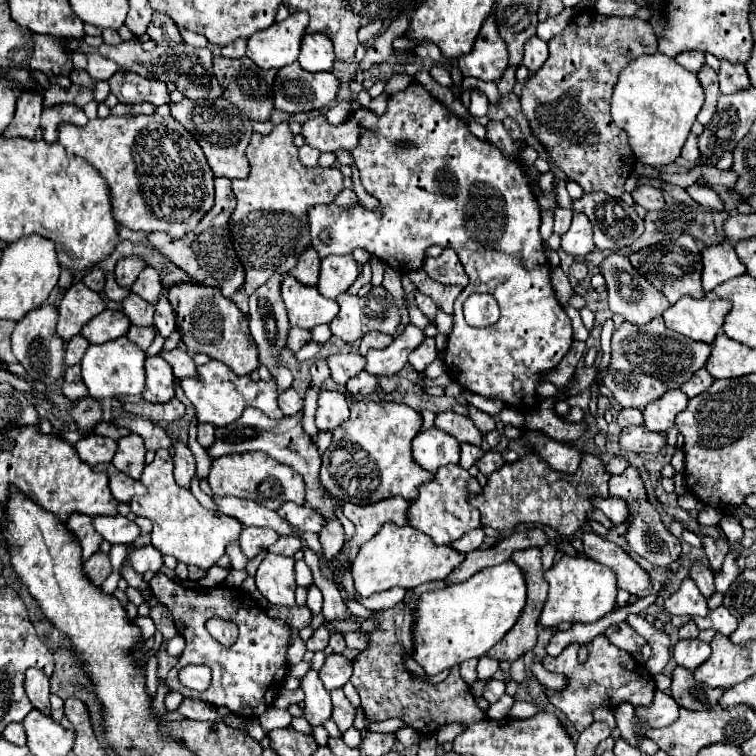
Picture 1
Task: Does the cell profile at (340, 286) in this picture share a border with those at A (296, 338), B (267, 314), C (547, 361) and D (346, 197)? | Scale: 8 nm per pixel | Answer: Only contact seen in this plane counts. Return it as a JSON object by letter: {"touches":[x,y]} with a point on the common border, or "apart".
{"A":"apart","B":"apart","C":{"touches":[336,254]},"D":"apart"}

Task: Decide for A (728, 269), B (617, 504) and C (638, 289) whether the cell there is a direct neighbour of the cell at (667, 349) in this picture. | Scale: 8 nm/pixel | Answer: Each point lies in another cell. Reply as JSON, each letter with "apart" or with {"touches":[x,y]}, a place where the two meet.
{"A":"apart","B":"apart","C":{"touches":[644,324]}}

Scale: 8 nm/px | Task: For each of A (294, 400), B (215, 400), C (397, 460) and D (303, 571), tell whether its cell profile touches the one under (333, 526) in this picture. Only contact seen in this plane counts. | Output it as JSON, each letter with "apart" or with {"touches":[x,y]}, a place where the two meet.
{"A":{"touches":[293,415]},"B":{"touches":[244,411]},"C":{"touches":[319,475]},"D":"apart"}

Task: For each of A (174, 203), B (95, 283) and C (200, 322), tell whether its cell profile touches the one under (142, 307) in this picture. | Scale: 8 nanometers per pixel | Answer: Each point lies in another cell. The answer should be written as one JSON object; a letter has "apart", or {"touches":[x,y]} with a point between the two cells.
{"A":"apart","B":"apart","C":"apart"}

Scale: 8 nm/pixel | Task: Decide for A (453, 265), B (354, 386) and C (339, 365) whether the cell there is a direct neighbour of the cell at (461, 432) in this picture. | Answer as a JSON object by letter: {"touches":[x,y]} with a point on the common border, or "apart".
{"A":"apart","B":"apart","C":"apart"}

